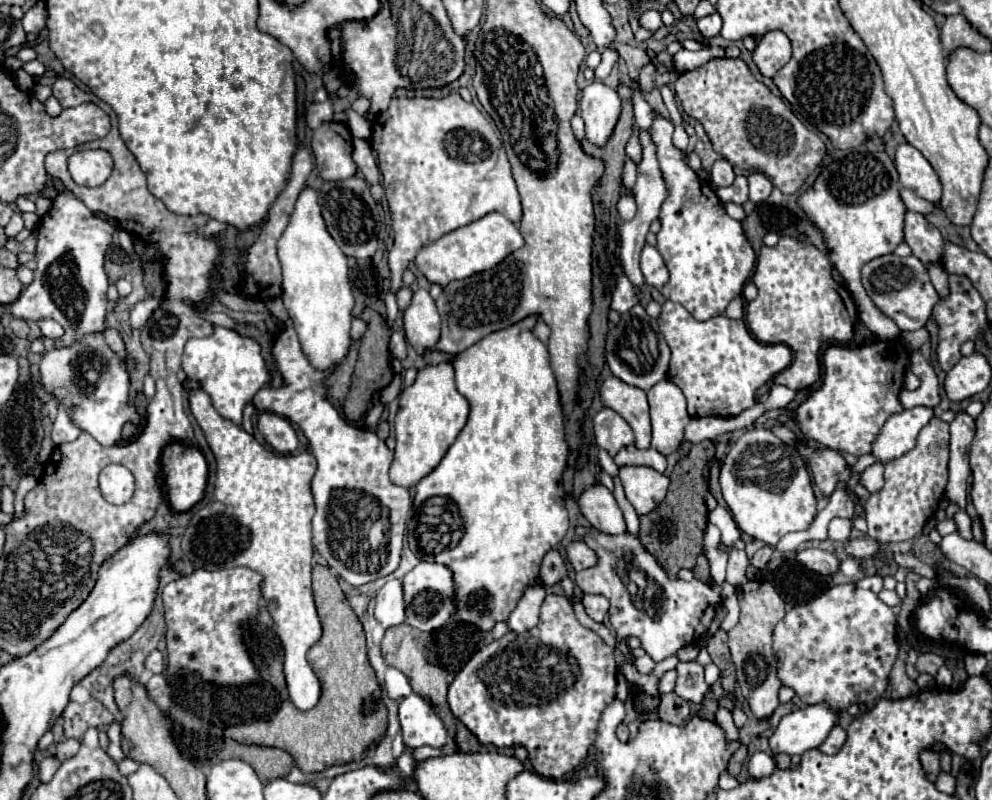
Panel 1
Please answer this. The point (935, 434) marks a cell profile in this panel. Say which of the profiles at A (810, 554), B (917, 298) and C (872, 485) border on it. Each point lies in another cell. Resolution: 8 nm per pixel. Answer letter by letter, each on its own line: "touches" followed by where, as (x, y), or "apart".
A: apart
B: apart
C: touches (883, 479)

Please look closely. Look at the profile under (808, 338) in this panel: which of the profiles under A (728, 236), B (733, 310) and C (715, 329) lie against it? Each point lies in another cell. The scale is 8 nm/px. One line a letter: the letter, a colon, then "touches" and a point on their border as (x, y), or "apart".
A: touches (754, 266)
B: touches (744, 309)
C: touches (770, 343)

